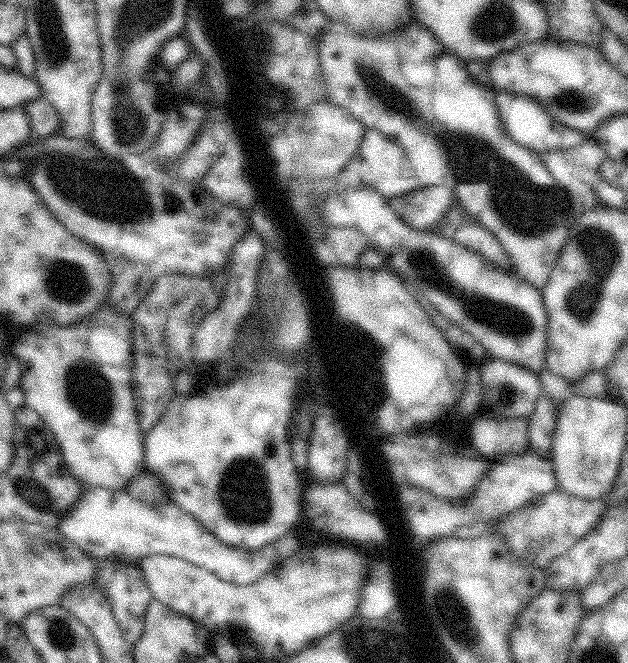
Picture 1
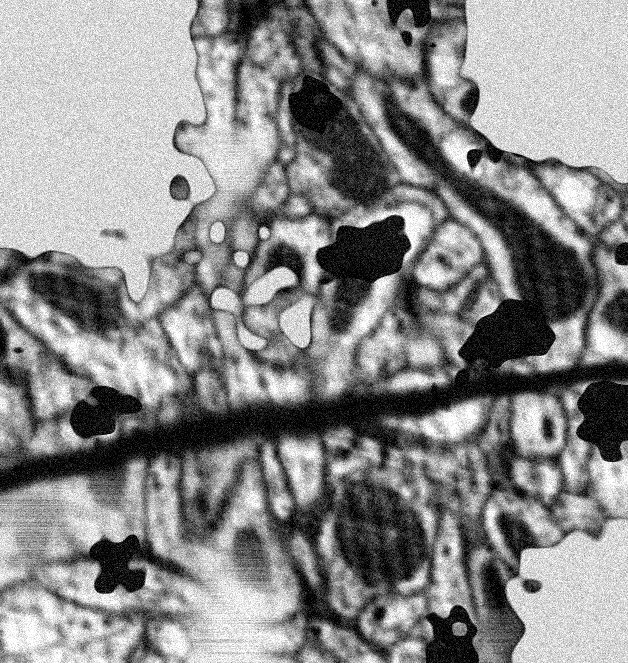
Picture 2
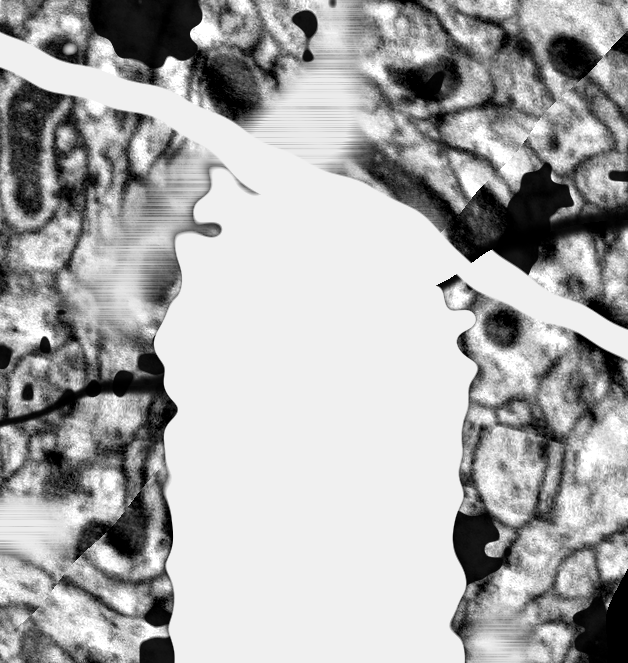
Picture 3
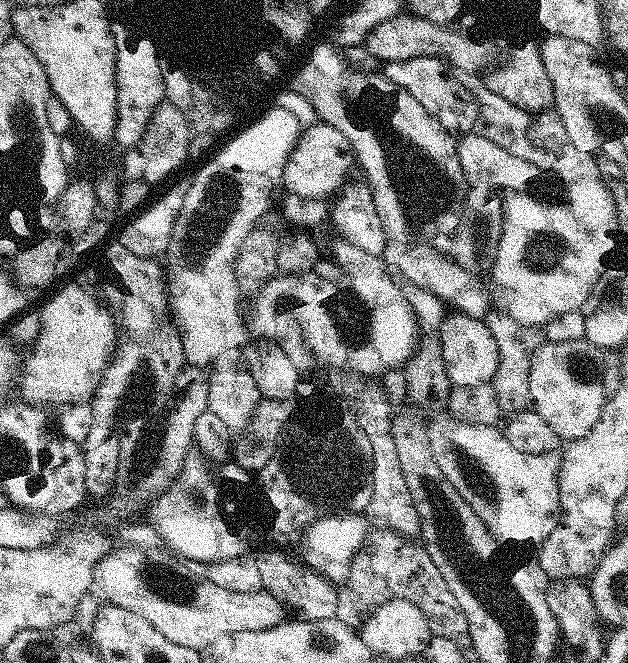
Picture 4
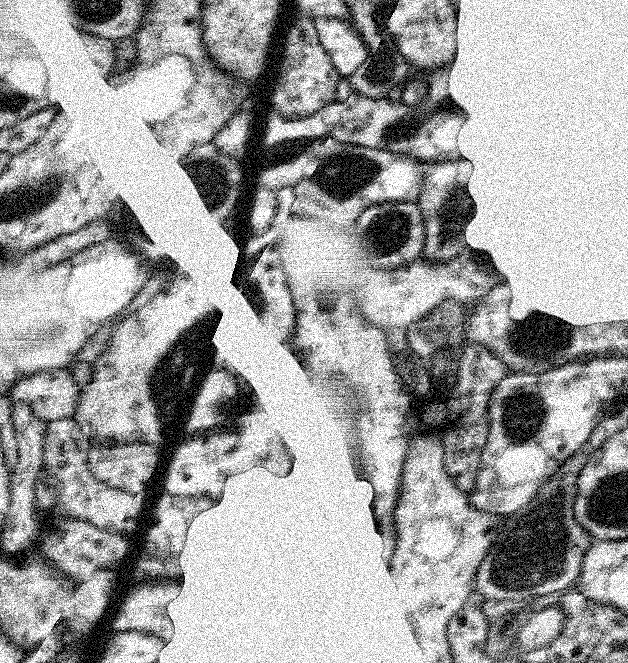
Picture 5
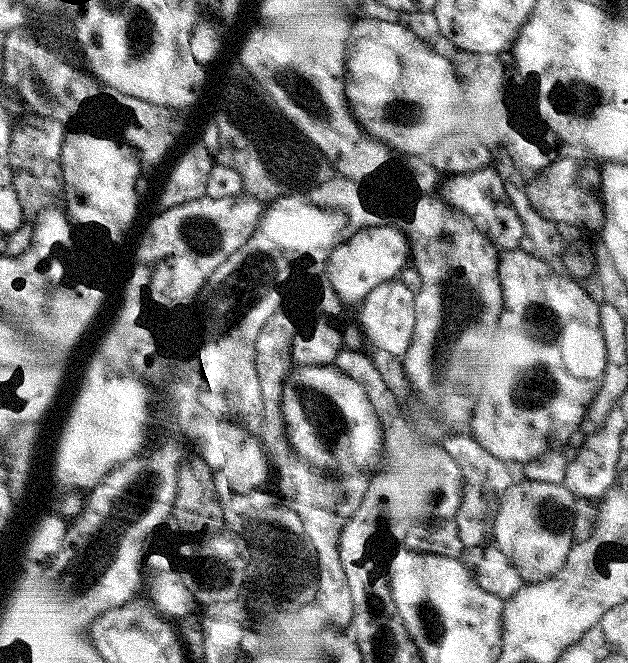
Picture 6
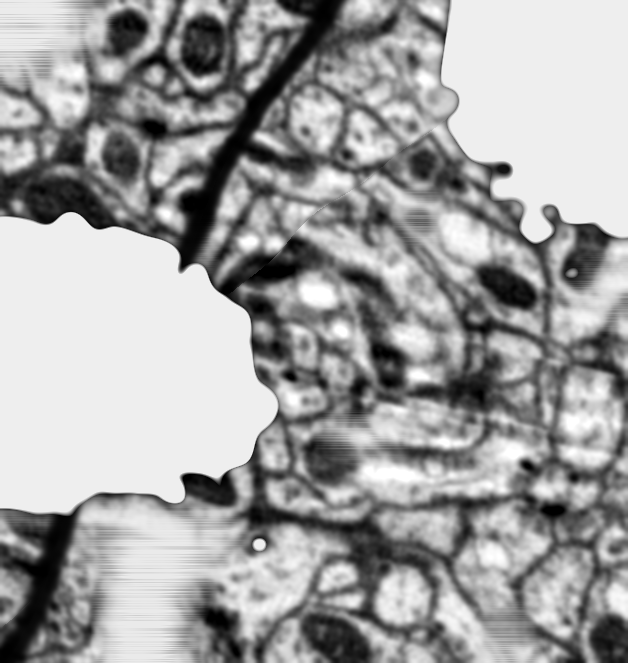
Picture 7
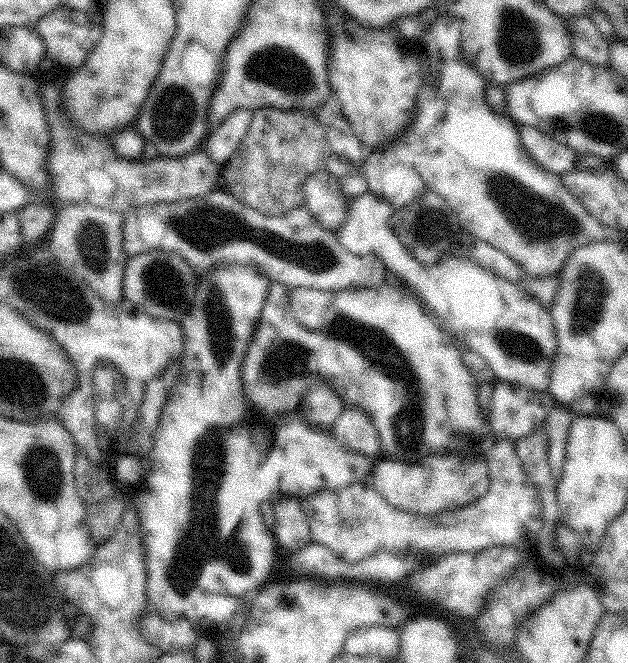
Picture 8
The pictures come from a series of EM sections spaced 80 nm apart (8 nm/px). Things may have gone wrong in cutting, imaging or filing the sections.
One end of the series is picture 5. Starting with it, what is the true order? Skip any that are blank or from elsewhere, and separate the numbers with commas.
5, 8, 7, 1, 3, 2, 4, 6

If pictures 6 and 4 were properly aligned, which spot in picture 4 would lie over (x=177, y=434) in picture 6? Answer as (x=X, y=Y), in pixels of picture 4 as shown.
(x=158, y=332)

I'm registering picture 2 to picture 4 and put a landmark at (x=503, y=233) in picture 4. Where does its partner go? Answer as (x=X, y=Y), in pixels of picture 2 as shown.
(x=579, y=356)

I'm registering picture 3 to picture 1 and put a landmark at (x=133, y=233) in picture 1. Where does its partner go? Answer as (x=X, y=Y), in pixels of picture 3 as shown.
(x=1, y=313)

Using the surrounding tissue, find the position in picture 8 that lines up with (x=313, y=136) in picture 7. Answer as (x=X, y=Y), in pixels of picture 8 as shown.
(x=325, y=224)

